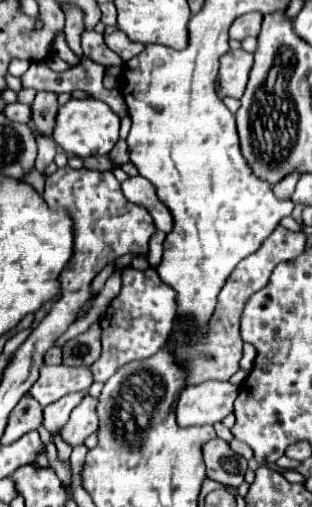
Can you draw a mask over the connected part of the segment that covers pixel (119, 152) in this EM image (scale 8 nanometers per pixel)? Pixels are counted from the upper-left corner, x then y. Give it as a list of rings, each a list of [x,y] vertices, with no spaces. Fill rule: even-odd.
[[[123,139],[117,141],[117,145],[111,149],[111,159],[115,159],[115,167],[121,167],[123,163],[129,161],[129,151],[127,151],[127,143]]]

